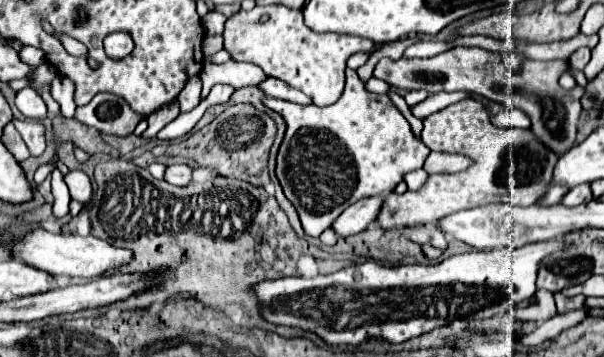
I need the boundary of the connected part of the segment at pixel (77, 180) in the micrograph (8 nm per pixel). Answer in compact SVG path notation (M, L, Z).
M68 171L64 175L64 181L68 185L70 197L78 201L84 209L90 209L92 207L92 183L88 175L82 171Z

